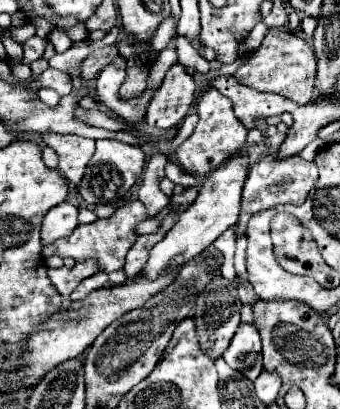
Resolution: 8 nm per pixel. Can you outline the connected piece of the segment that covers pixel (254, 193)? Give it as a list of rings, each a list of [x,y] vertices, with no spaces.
[[[272,155],[262,157],[258,163],[254,163],[250,167],[250,173],[246,177],[244,191],[242,191],[242,211],[240,211],[236,229],[246,231],[250,217],[254,213],[260,213],[262,209],[272,209],[272,207],[284,205],[284,203],[298,205],[298,203],[306,201],[316,179],[318,179],[318,167],[312,161],[304,161],[300,155],[288,157],[284,161],[276,161]]]

